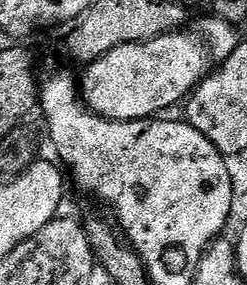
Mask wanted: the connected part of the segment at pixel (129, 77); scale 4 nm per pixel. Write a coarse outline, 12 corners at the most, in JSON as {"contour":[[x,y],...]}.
{"contour":[[195,33],[122,44],[82,78],[88,109],[139,122],[210,70]]}

